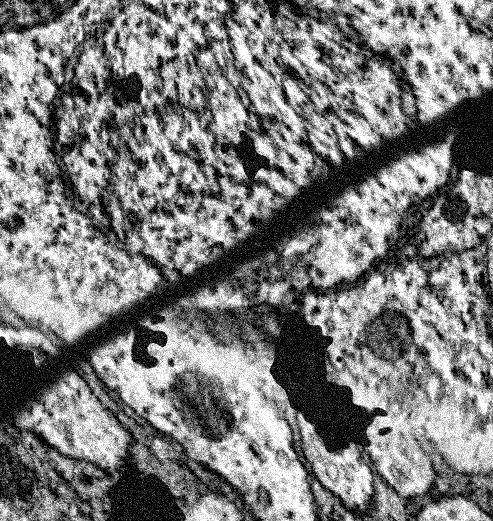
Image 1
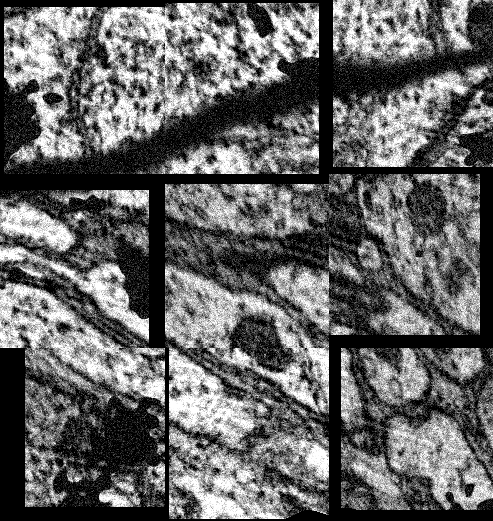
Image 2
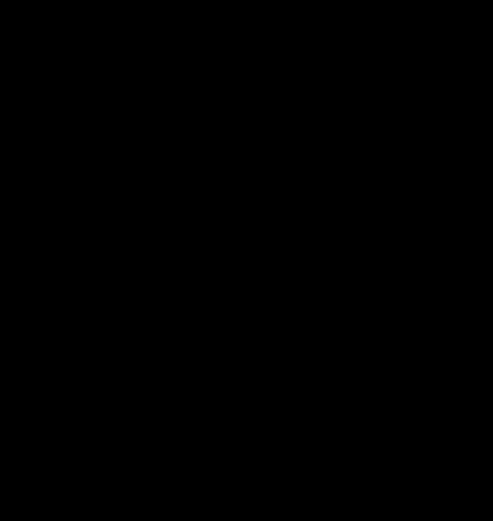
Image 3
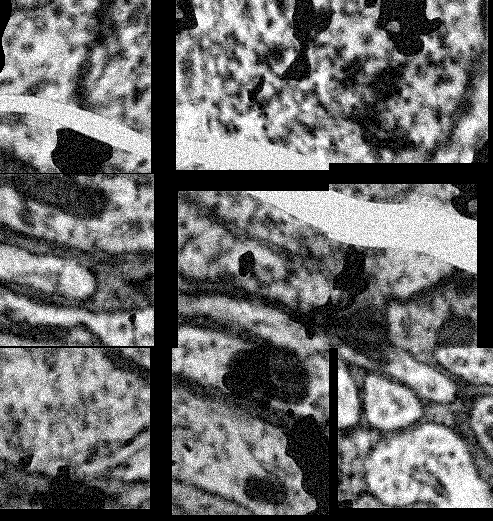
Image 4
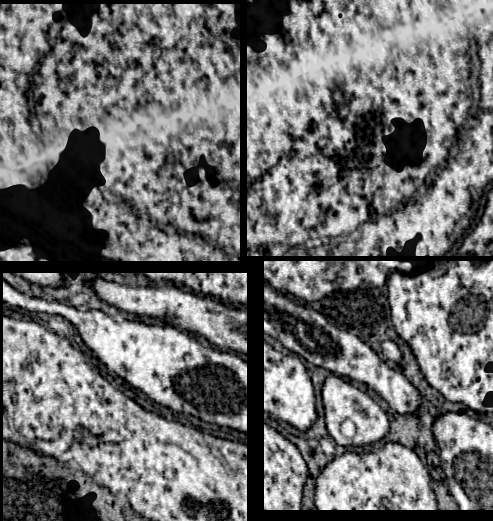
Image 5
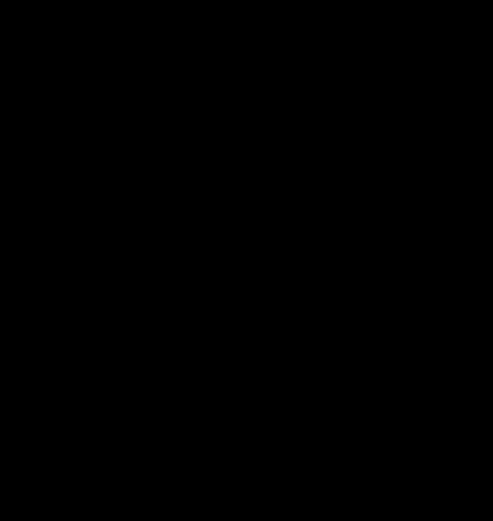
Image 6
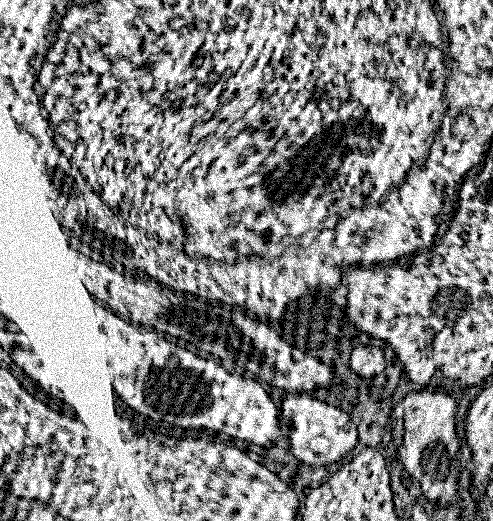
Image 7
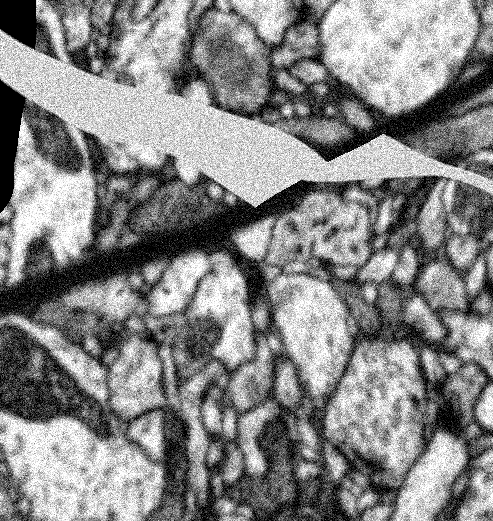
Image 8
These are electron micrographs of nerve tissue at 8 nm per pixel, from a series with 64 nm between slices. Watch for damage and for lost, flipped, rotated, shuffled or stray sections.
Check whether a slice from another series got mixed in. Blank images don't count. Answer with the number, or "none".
8

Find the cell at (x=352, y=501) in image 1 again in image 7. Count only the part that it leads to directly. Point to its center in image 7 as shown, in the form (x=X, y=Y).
(x=309, y=418)

